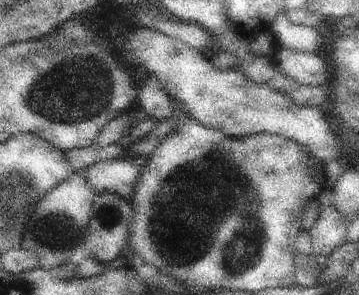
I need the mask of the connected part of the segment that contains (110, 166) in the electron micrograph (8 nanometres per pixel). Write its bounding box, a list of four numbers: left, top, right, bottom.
[87,161,141,201]

